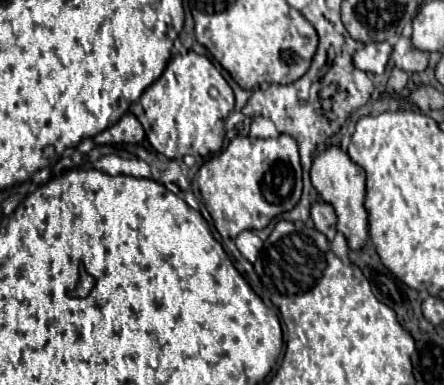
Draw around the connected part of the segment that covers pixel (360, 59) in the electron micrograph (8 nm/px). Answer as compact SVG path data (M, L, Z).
M370 42L354 54L354 66L364 72L382 74L386 70L392 46L388 42Z

